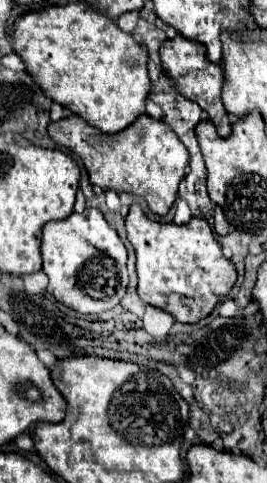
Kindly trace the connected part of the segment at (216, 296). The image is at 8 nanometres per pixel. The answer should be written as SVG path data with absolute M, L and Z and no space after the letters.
M133 203L127 215L127 239L131 241L135 253L137 253L137 295L143 303L167 311L173 319L179 323L197 323L211 315L215 305L231 291L231 287L237 281L235 265L225 259L221 253L221 245L215 241L213 231L205 219L191 217L185 225L175 225L167 221L153 221L145 215L139 203Z

